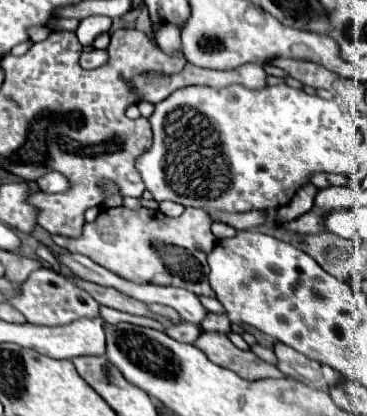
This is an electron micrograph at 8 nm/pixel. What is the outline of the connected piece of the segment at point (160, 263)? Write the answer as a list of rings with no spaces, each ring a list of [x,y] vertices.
[[[103,208],[95,222],[85,222],[81,236],[53,236],[53,242],[69,252],[79,252],[103,268],[137,284],[179,286],[197,296],[213,296],[209,286],[207,254],[215,248],[217,238],[211,232],[211,218],[201,208],[185,208],[179,218],[169,218],[151,208]]]

